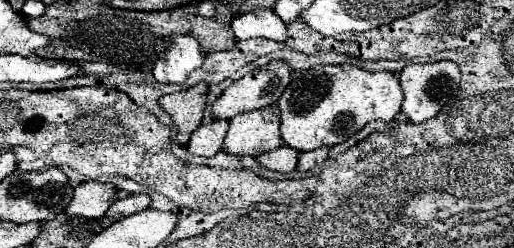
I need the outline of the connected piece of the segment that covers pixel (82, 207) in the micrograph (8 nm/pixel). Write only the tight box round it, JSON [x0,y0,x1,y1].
[69,182,117,218]

